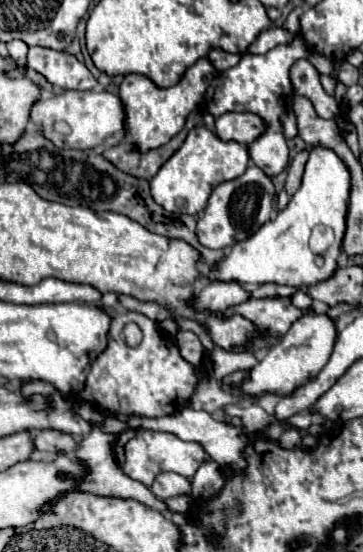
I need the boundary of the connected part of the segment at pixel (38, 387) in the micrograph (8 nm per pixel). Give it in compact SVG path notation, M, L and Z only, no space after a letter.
M30 381L24 383L20 389L22 397L32 397L32 395L52 395L56 393L56 389L50 383L42 383L42 381Z

